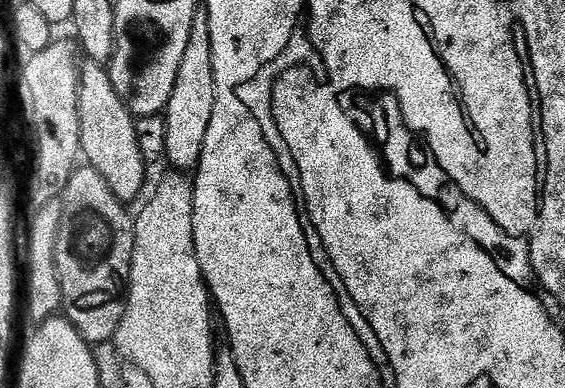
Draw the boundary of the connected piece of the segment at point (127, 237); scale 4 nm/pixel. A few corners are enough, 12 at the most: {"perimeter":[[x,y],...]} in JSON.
{"perimeter":[[89,166],[61,189],[61,312],[114,341],[135,253],[128,205]]}

